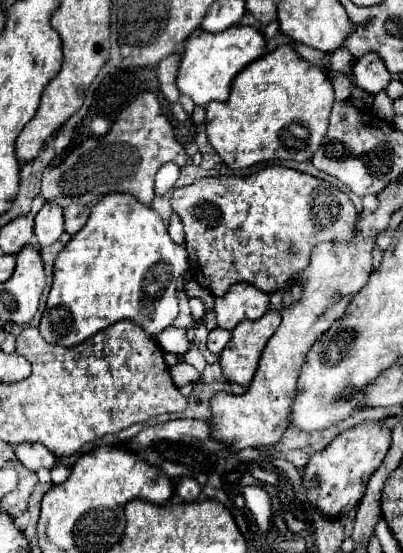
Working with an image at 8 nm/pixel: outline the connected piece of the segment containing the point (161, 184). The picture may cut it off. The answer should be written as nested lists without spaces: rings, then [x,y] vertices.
[[[174,163],[162,165],[162,169],[156,173],[156,193],[164,195],[166,191],[170,191],[174,187],[178,175],[180,175],[178,165],[174,165]]]

